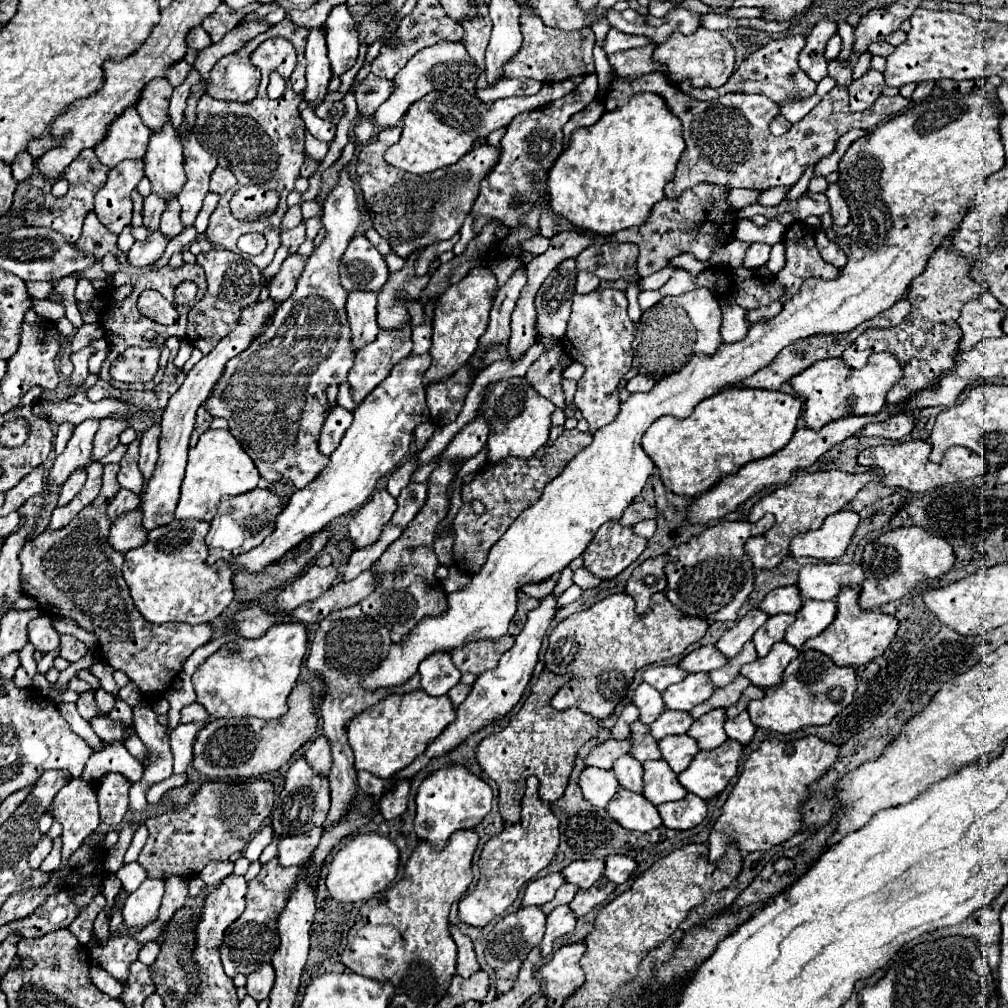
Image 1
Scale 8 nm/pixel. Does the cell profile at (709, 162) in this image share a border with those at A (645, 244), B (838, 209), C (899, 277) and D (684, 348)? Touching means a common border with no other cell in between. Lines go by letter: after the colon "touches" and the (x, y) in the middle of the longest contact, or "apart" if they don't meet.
A: touches (698, 183)
B: apart
C: touches (890, 117)
D: apart

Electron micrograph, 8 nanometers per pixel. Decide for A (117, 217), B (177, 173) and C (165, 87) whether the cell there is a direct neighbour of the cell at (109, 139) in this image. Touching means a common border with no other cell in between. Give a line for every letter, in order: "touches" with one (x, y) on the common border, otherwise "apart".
A: touches (125, 160)
B: touches (147, 145)
C: touches (141, 119)

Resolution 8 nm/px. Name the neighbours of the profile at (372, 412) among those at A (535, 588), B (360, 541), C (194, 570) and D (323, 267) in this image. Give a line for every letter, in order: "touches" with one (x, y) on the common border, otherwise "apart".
A: apart
B: touches (366, 501)
C: touches (230, 568)
D: touches (317, 476)

